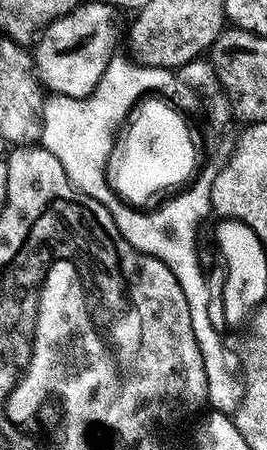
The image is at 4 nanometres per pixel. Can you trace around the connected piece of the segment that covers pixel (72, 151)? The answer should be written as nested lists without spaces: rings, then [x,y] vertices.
[[[116,56],[110,61],[104,76],[100,76],[96,88],[86,98],[68,98],[63,94],[47,97],[42,103],[40,142],[60,160],[75,191],[99,201],[112,214],[120,234],[131,245],[138,240],[138,216],[134,216],[134,211],[126,212],[122,208],[123,199],[108,184],[105,165],[109,153],[114,150],[114,137],[121,130],[132,104],[140,97],[166,92],[162,90],[173,84],[176,74],[159,66],[143,69],[139,63],[126,58]]]

